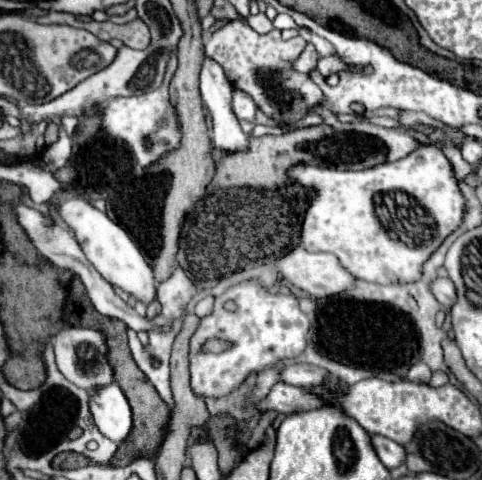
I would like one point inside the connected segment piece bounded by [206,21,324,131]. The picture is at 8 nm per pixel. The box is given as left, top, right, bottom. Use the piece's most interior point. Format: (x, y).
(260, 65)

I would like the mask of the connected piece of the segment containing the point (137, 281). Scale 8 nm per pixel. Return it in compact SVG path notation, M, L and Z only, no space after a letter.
M78 197L78 201L62 201L58 205L58 215L64 225L74 233L88 261L98 269L98 273L112 285L128 291L138 301L150 303L156 299L156 281L152 277L150 265L146 265L138 245L130 239L126 227L120 227L118 221L113 221L106 215L105 200L88 201Z

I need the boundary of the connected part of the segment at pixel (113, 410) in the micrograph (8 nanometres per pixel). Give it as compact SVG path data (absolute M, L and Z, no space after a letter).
M106 385L106 389L94 389L90 395L90 411L102 435L122 443L132 431L132 409L122 389Z

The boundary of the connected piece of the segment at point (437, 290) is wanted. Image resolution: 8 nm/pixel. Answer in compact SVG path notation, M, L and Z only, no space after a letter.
M436 279L432 283L432 293L444 307L452 307L456 303L456 287L450 279Z

